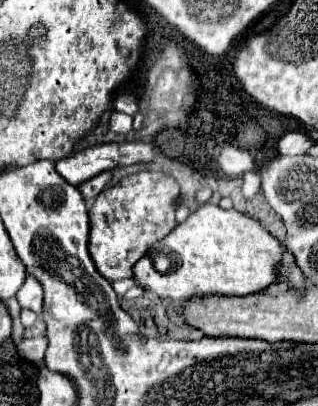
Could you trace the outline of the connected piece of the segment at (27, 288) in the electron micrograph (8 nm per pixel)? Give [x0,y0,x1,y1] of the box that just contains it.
[17,276,43,316]

